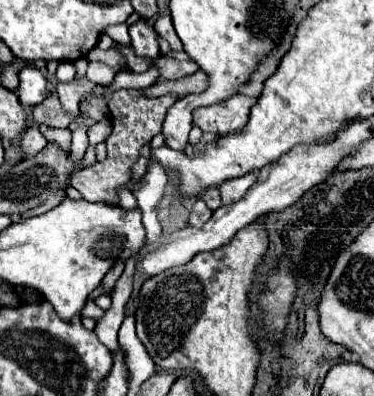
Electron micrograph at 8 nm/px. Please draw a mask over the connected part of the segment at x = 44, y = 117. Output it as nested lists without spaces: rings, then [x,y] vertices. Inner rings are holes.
[[[49,95],[41,105],[37,105],[33,109],[33,119],[37,123],[43,123],[47,127],[67,127],[71,123],[69,115],[63,113],[61,109],[61,103],[57,99],[57,95]]]

